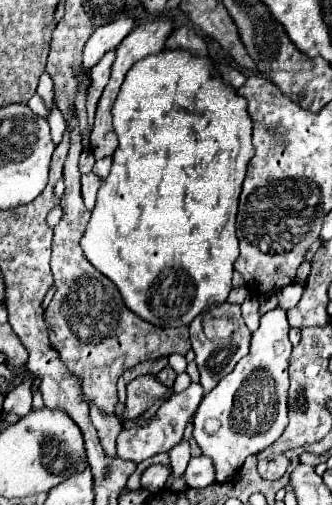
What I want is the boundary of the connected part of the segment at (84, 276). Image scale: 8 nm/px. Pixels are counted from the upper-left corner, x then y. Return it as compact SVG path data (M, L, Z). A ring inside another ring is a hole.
M75 114L69 118L69 128L71 128L69 132L71 148L63 164L63 180L65 180L65 192L61 198L63 222L55 226L53 256L51 256L55 294L49 308L45 310L45 322L51 330L49 340L59 352L63 364L69 368L71 374L83 380L83 394L87 396L87 400L97 404L105 412L113 412L117 404L115 384L125 370L137 366L143 360L155 360L175 352L185 354L191 348L191 344L185 326L161 328L133 314L125 306L125 302L119 300L117 286L109 278L105 278L99 270L95 270L95 266L83 256L79 240L85 232L89 212L85 210L79 188L81 174L77 168L77 160L81 154L81 132ZM119 304L121 304L121 314L119 314Z

